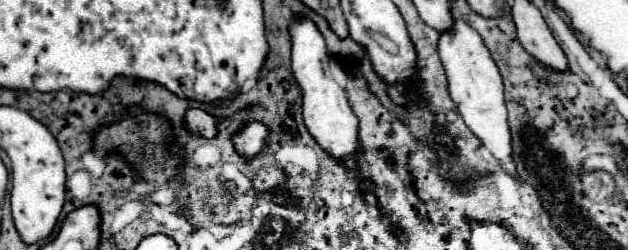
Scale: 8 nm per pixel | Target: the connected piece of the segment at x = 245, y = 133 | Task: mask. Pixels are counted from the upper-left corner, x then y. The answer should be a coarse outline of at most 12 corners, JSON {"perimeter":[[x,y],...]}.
{"perimeter":[[248,123],[232,141],[238,153],[254,157],[264,149],[268,129]]}

